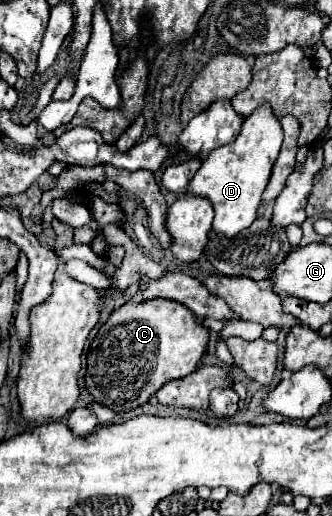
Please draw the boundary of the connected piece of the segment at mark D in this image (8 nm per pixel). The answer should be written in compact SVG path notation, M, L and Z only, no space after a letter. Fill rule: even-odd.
M259 106L251 116L245 118L239 136L219 150L213 150L207 160L201 162L201 168L185 188L185 194L207 198L215 210L213 232L221 236L235 236L255 220L261 194L267 186L273 162L279 154L283 142L283 130L279 120L273 116L269 106Z

